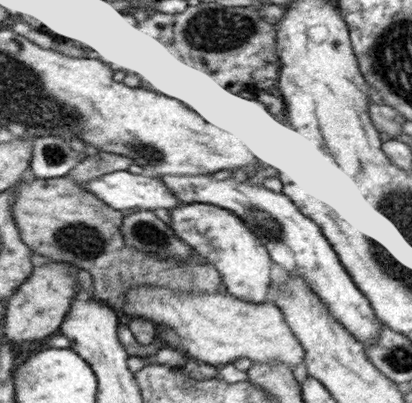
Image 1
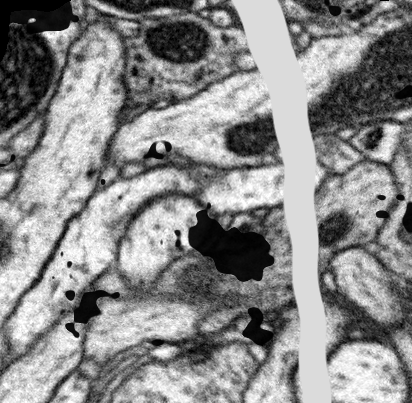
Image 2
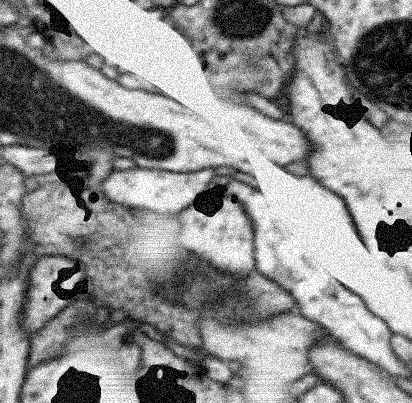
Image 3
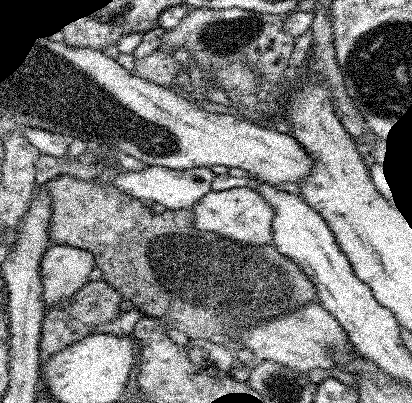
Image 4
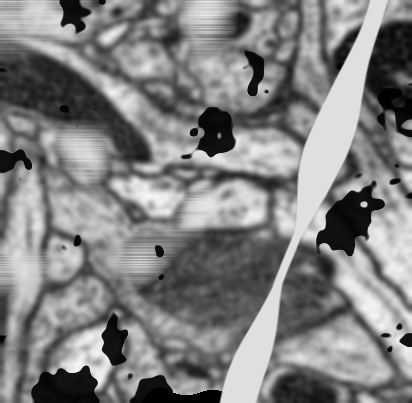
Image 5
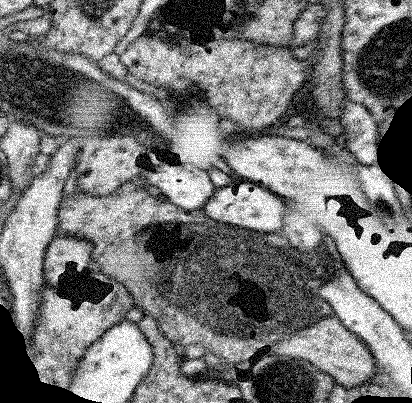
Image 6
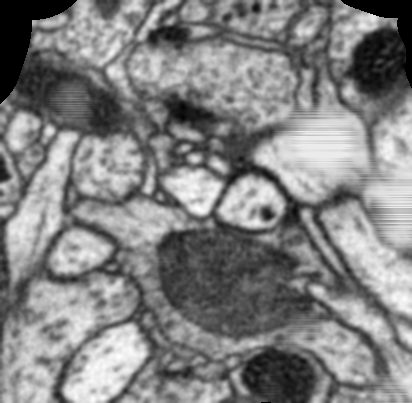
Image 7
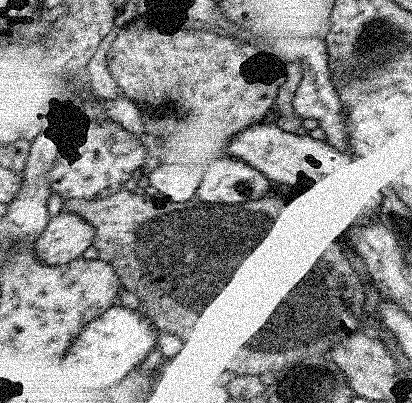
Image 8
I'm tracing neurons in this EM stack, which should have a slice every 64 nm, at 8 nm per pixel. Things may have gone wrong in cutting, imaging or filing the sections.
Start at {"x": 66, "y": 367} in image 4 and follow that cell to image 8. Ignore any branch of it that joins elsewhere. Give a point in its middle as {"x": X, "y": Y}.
{"x": 110, "y": 350}

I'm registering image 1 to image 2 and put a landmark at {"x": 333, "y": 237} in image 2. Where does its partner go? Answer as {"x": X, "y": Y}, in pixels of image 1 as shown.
{"x": 80, "y": 249}

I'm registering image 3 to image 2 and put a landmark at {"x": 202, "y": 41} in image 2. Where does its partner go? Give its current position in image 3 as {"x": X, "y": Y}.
{"x": 210, "y": 17}

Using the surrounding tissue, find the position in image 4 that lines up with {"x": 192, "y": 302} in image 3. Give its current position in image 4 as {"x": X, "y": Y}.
{"x": 205, "y": 289}

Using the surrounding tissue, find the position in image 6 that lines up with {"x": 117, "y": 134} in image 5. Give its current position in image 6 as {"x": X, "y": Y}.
{"x": 145, "y": 129}

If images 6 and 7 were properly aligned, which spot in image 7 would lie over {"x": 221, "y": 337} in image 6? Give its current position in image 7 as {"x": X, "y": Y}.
{"x": 214, "y": 333}

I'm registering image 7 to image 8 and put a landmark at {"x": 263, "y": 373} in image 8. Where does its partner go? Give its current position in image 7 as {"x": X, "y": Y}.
{"x": 227, "y": 358}

